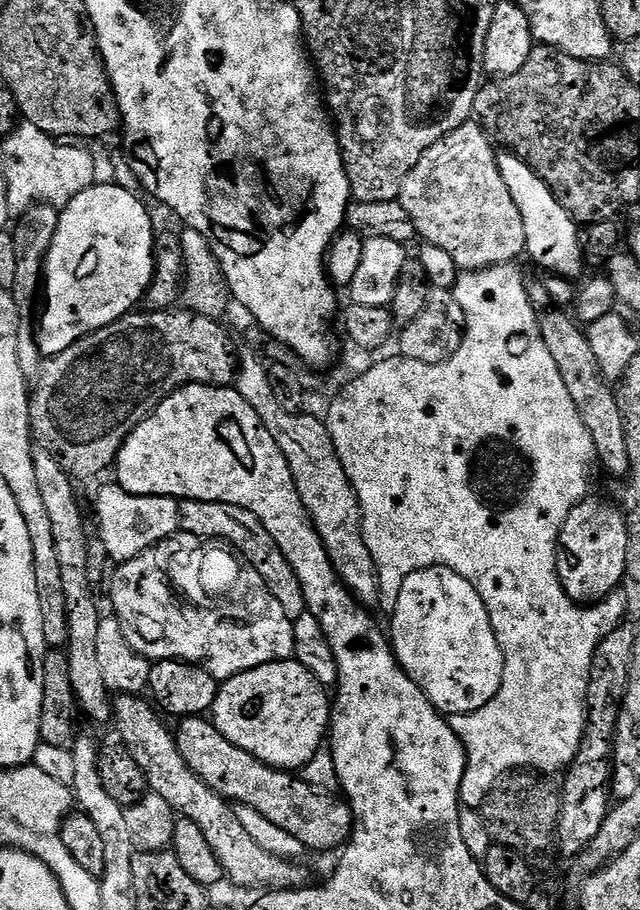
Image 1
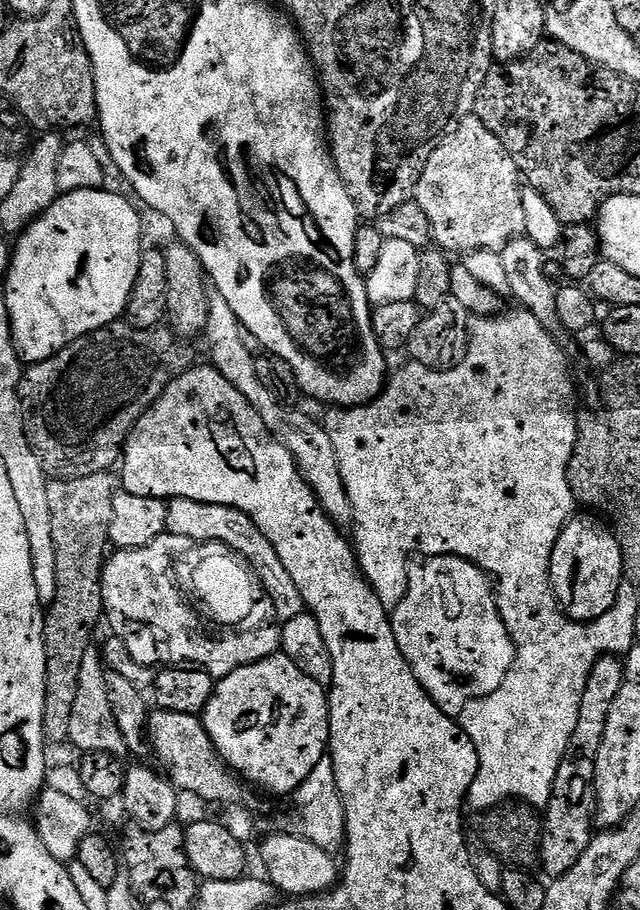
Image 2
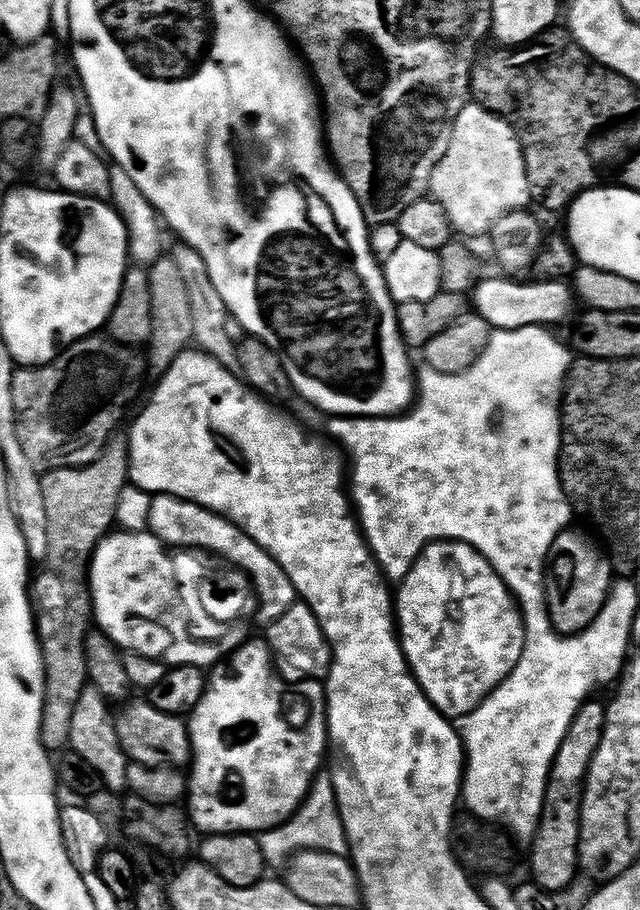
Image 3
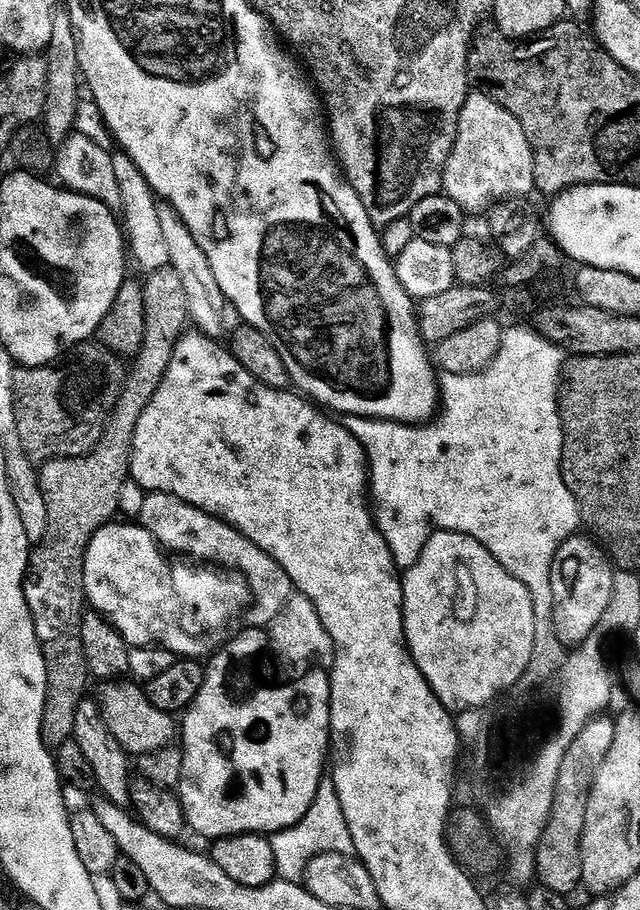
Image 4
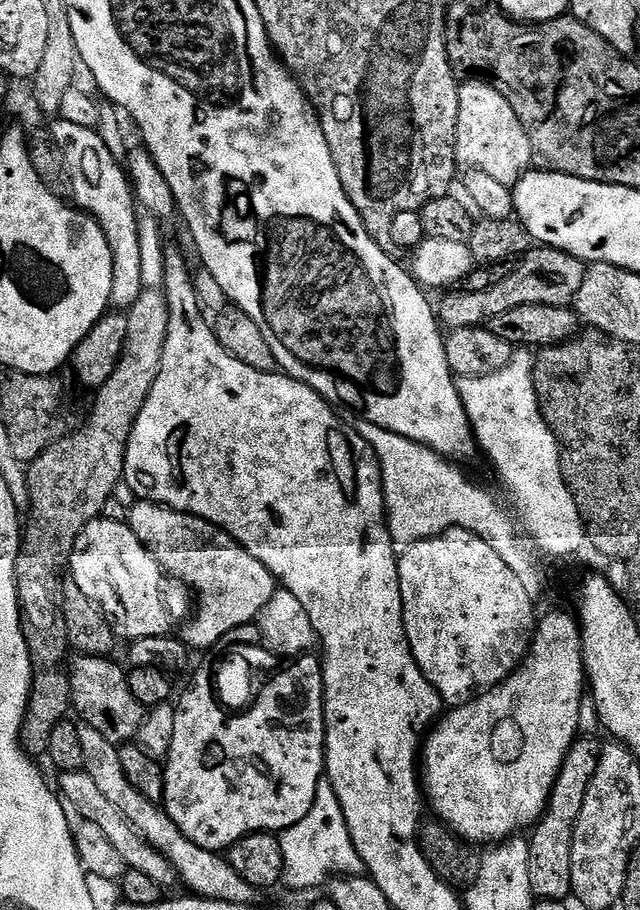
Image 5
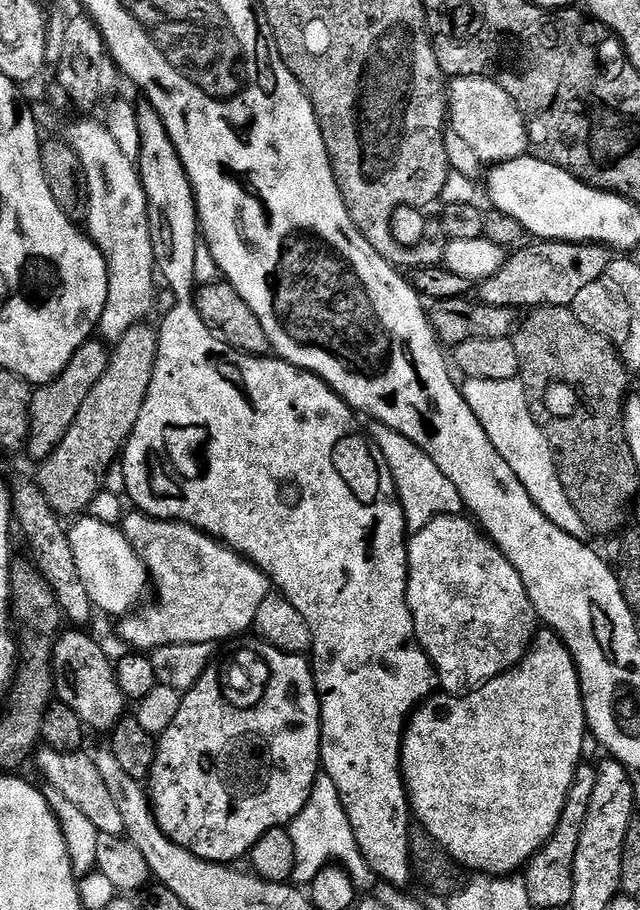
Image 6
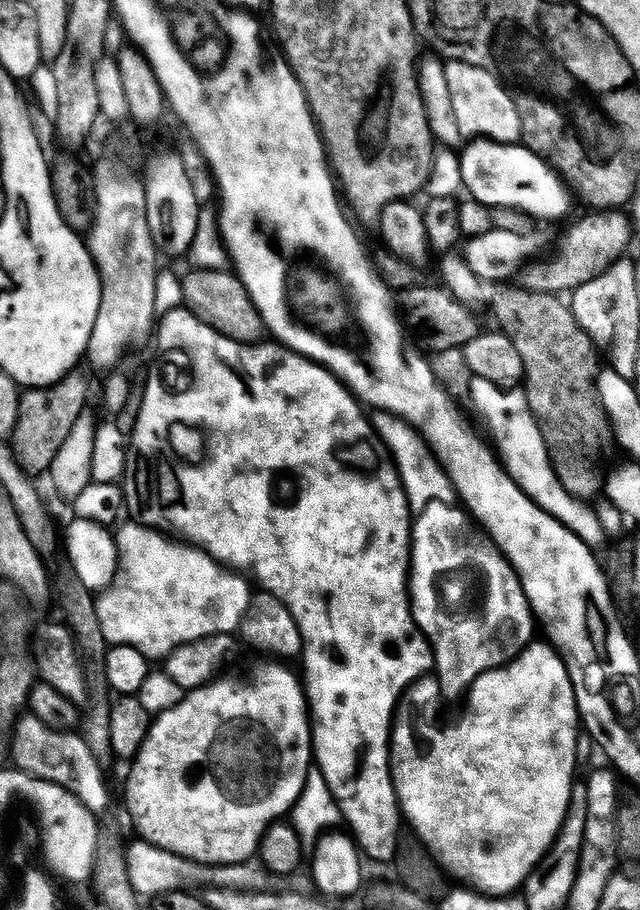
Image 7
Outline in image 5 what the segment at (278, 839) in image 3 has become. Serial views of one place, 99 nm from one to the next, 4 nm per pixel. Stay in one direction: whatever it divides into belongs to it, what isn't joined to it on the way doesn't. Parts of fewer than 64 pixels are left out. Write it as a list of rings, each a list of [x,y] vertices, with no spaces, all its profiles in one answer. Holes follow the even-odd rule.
[[[322,778],[318,782],[318,790],[314,794],[314,806],[310,806],[310,814],[306,814],[302,822],[285,828],[279,833],[279,838],[284,858],[283,887],[293,888],[296,892],[308,892],[311,888],[322,887],[324,883],[325,887],[333,878],[365,875],[364,863],[346,826],[346,814],[342,814],[342,802],[338,802],[338,794],[334,794],[334,786],[327,778]]]

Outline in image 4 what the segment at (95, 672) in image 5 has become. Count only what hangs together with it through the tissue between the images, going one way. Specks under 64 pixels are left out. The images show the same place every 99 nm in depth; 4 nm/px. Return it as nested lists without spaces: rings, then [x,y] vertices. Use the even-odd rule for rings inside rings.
[[[121,678],[111,682],[104,682],[99,685],[100,696],[98,703],[100,713],[114,738],[122,745],[129,757],[139,758],[156,752],[159,748],[167,747],[178,736],[178,724],[176,724],[169,713],[158,710],[150,702],[147,691],[139,683],[129,682]]]

